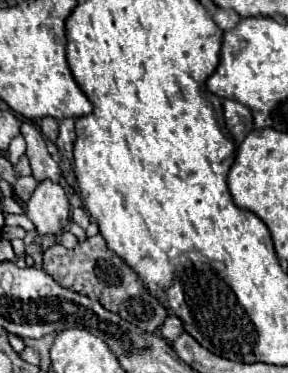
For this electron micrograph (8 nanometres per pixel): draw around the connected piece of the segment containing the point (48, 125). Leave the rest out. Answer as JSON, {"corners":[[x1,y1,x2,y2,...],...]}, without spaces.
{"corners":[[42,117,42,119,38,121,38,127,40,127,40,131,42,131,48,139,56,141,56,137,58,137,58,121,56,121,54,117]]}

